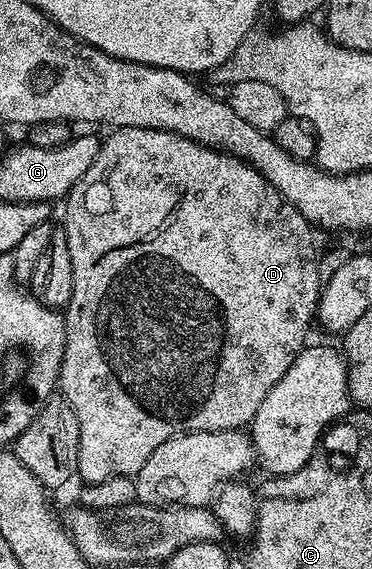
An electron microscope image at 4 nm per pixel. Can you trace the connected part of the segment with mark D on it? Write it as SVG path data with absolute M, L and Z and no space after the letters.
M117 128L110 135L108 140L104 139L100 143L97 158L93 158L93 166L89 166L89 170L85 170L85 174L81 174L81 178L71 187L65 197L65 205L67 204L65 231L69 258L73 262L73 294L65 309L67 341L59 371L58 387L61 389L62 399L66 400L71 407L79 423L79 471L77 476L78 479L83 479L87 486L105 484L107 480L119 477L133 478L139 473L141 466L145 466L149 454L153 454L153 450L157 450L157 446L161 446L161 442L169 442L169 438L180 436L183 432L210 432L212 428L217 432L230 428L246 429L257 414L261 402L265 402L265 394L269 394L269 390L273 390L273 386L277 386L277 382L281 382L281 378L285 376L285 370L289 370L289 366L293 366L293 362L308 343L307 331L311 328L311 320L313 324L316 319L321 291L321 281L318 276L319 261L317 251L315 252L315 240L311 237L313 226L252 164L247 164L244 160L238 160L237 157L229 156L225 152L216 152L214 148L206 148L203 144L195 144L192 140L186 140L184 136L178 136L175 132L162 132L156 128Z

